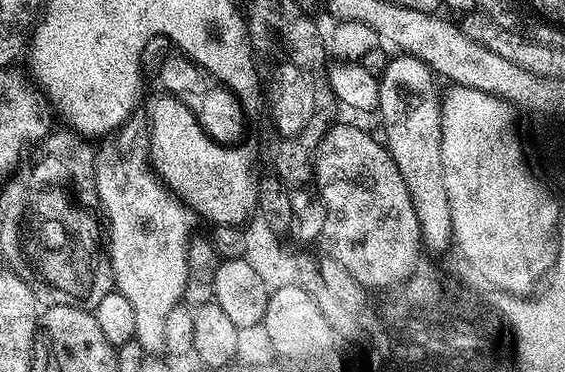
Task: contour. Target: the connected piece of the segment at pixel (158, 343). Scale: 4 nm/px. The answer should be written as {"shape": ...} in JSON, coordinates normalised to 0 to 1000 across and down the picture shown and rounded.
{"shape":[[[251,285],[237,298],[244,312],[232,301],[223,331],[207,347],[200,368],[204,376],[189,392],[188,411],[172,422],[165,495],[173,513],[173,543],[186,599],[188,591],[195,599],[191,696],[195,737],[202,745],[202,774],[219,790],[219,801],[227,801],[235,839],[241,841],[237,911],[248,919],[258,949],[287,952],[294,946],[290,895],[297,841],[304,836],[304,823],[322,806],[333,715],[326,715],[319,688],[304,688],[301,699],[294,694],[294,704],[304,710],[297,715],[297,731],[304,737],[280,737],[280,704],[287,694],[276,688],[276,597],[269,597],[262,613],[258,591],[262,581],[273,581],[273,570],[265,565],[276,559],[276,511],[283,511],[288,489],[274,470],[265,425],[267,304],[251,312]]]}

